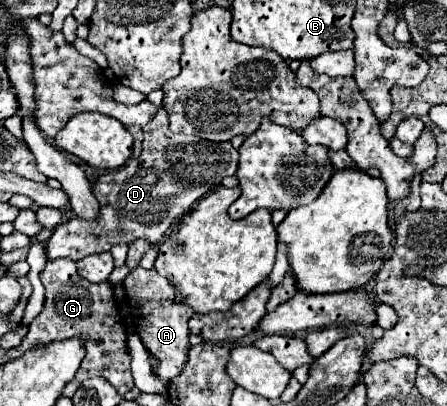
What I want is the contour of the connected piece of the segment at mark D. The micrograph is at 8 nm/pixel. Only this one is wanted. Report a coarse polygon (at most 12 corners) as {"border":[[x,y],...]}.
{"border":[[167,111],[143,151],[101,175],[95,221],[43,241],[79,261],[115,243],[157,245],[235,175],[229,143],[175,135]]}

